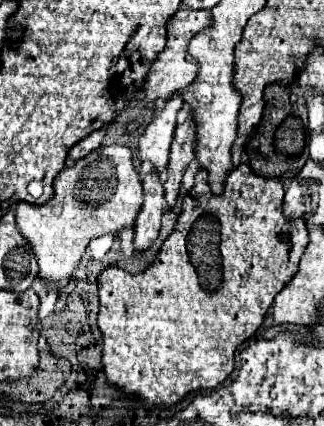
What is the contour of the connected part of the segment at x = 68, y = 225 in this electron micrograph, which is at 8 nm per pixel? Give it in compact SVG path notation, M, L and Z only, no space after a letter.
M107 145L107 147L99 147L93 153L89 153L87 157L79 159L73 167L65 167L57 177L55 177L55 197L51 199L51 203L45 205L31 205L31 203L17 203L17 227L23 233L23 237L33 245L33 251L37 255L39 261L39 277L57 285L59 289L63 289L67 285L67 281L71 279L79 259L85 253L85 247L89 245L89 241L97 235L103 233L119 233L123 227L129 227L135 223L137 213L141 211L143 205L143 187L141 187L141 179L139 173L133 165L133 153L127 145Z

